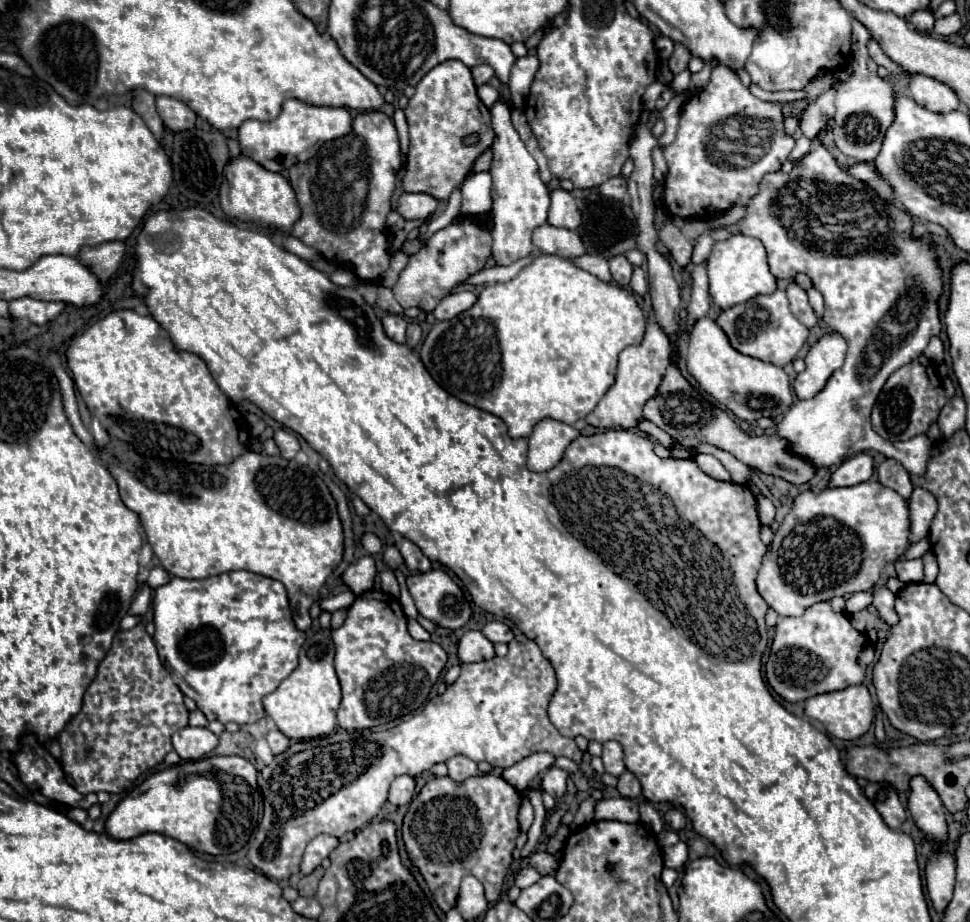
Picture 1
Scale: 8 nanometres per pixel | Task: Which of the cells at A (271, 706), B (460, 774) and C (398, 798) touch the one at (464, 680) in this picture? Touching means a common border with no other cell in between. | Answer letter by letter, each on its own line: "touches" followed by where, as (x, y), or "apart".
A: touches (315, 737)
B: touches (462, 755)
C: touches (393, 781)

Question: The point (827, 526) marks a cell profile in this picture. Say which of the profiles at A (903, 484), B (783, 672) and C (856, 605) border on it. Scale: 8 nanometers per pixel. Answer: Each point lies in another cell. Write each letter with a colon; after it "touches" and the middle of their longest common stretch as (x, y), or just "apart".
A: touches (892, 489)
B: touches (805, 609)
C: touches (858, 591)

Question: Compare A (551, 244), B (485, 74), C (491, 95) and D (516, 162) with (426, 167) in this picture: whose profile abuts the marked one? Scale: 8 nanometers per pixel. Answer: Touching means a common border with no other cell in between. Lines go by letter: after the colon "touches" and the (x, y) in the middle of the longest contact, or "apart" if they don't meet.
A: apart
B: touches (473, 79)
C: touches (481, 99)
D: touches (492, 127)

